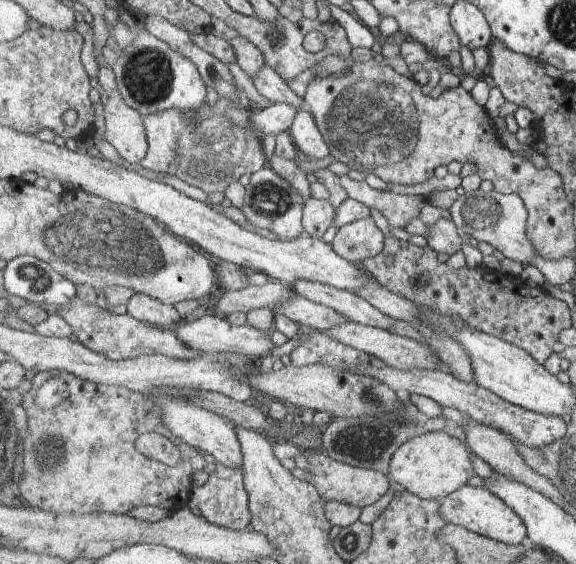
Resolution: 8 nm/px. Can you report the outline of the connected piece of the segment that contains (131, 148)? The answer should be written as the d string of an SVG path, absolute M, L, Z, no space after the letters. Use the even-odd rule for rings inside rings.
M115 88L108 96L104 107L105 131L104 138L129 163L138 164L149 150L147 132L143 126L144 117L129 106L119 88Z

